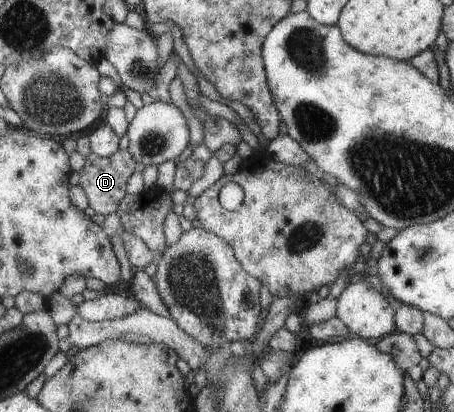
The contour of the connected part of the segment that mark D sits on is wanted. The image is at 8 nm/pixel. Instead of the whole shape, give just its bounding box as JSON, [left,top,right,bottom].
[79,150,135,216]

